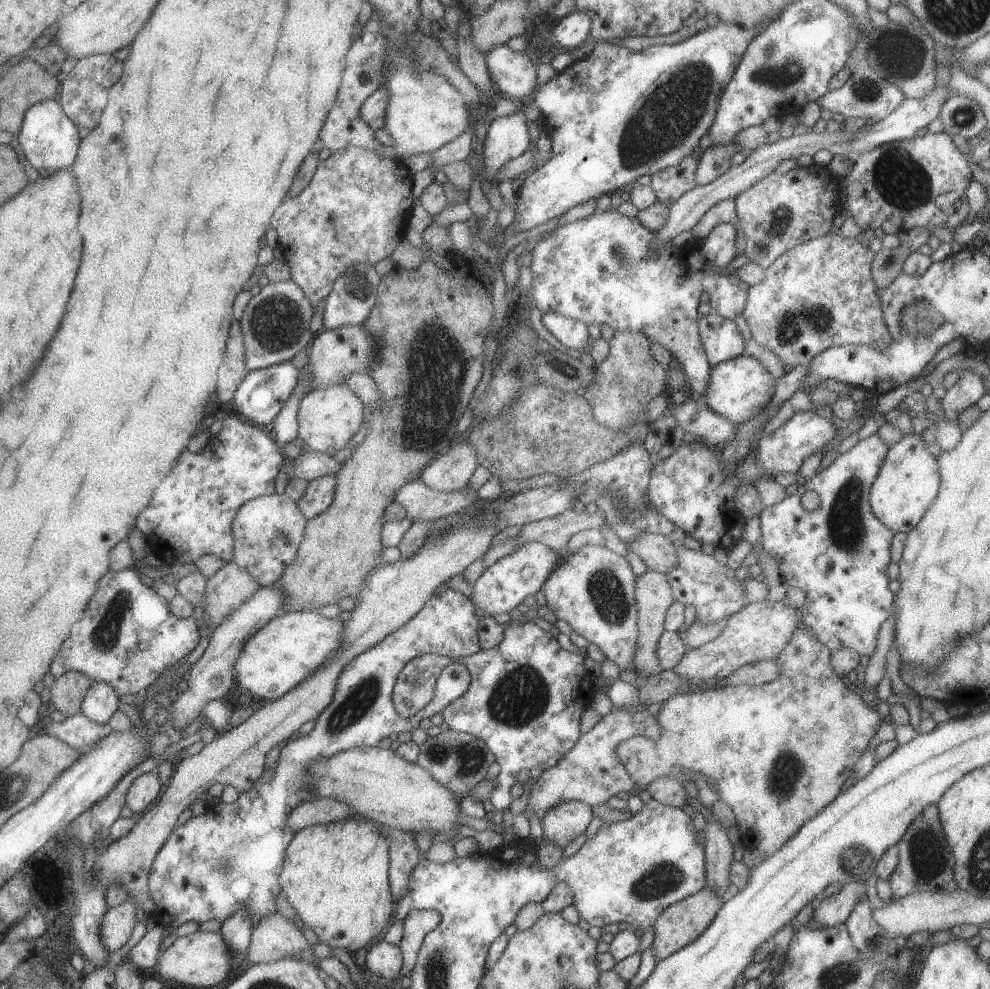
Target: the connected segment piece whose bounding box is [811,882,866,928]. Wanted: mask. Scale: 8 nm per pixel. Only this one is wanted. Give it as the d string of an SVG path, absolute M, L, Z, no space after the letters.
M847 882L842 886L843 888L837 894L827 896L817 902L811 920L815 921L819 928L831 928L831 926L844 924L855 902L866 898L864 882Z

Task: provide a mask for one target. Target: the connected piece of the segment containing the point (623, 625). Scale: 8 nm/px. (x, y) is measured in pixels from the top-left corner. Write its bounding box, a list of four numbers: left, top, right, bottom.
[540,545,637,671]

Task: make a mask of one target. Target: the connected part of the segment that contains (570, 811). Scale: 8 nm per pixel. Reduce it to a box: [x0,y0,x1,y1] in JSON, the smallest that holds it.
[541,800,593,849]

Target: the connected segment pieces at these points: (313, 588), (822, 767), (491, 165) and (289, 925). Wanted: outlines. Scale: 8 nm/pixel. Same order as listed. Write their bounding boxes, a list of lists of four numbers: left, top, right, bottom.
[[270,250,493,612],[615,623,882,857],[483,107,530,185],[246,912,318,964]]

